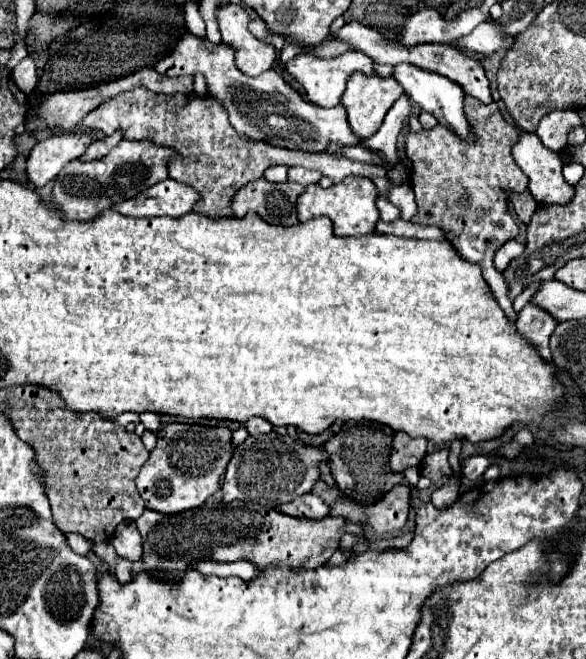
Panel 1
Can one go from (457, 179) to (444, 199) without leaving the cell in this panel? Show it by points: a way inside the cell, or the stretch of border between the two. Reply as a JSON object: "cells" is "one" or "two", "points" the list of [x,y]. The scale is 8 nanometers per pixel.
{"cells":"one","points":[[451,189]]}

